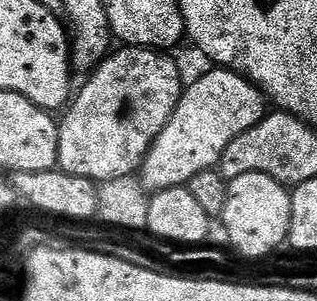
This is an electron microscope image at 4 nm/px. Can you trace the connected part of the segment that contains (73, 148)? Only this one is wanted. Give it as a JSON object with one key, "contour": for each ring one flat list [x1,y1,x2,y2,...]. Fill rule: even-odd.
{"contour":[[122,47,119,53,111,52,106,60,89,74,90,82,79,93,77,90,76,96,65,110,66,118,61,118,60,121,58,169,61,172,103,183,137,174,141,170,142,160,170,116,174,114,174,108,182,97,182,73,170,56,169,52,157,49]]}

